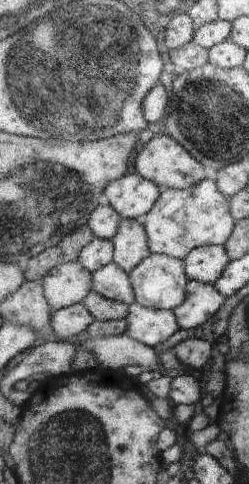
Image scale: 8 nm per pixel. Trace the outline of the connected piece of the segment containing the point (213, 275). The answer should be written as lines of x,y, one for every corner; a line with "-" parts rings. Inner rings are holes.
213,244
194,249
185,261
191,280
199,280
216,286
232,259
226,246

